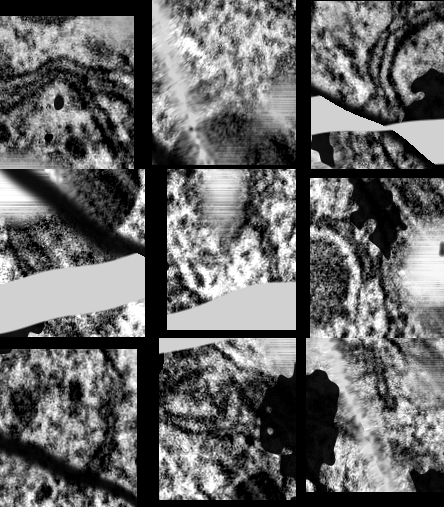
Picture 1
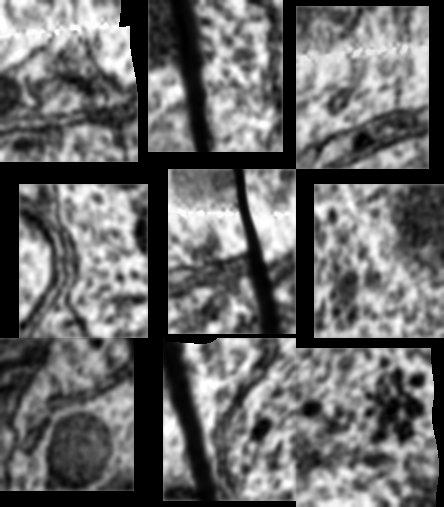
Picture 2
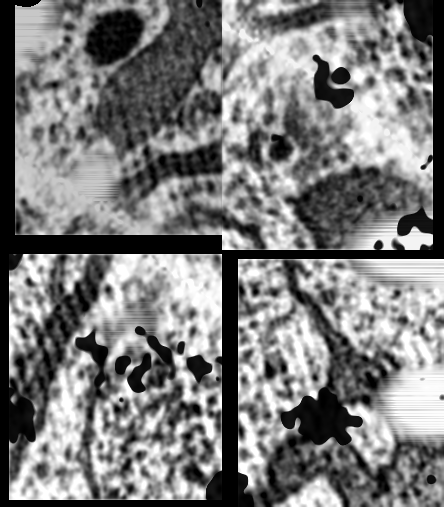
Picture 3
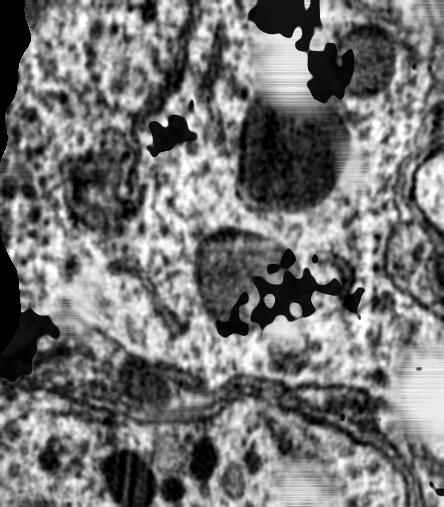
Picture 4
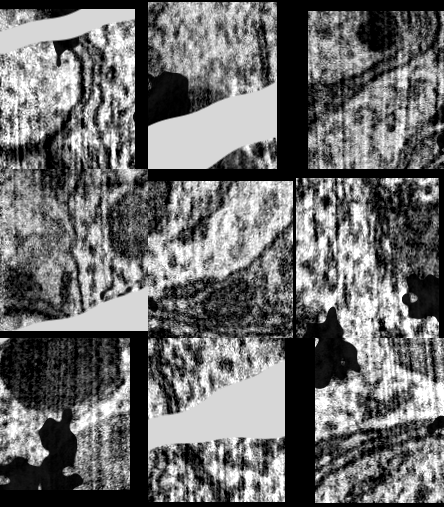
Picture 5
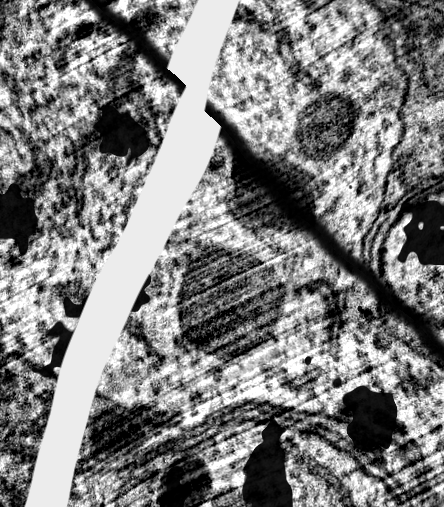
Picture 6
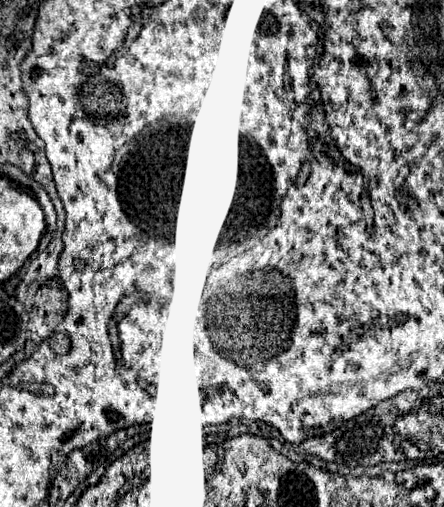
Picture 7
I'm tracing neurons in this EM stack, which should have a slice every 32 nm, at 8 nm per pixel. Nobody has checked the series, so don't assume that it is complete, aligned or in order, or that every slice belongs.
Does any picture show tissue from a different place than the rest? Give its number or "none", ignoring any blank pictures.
3

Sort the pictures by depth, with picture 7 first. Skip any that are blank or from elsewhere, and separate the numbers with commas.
7, 6, 5, 4, 2, 1

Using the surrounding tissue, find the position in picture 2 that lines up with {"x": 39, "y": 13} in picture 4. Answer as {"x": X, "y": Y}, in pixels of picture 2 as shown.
{"x": 399, "y": 265}

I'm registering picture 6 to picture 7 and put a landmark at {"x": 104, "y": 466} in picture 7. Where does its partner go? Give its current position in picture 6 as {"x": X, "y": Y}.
{"x": 359, "y": 461}

